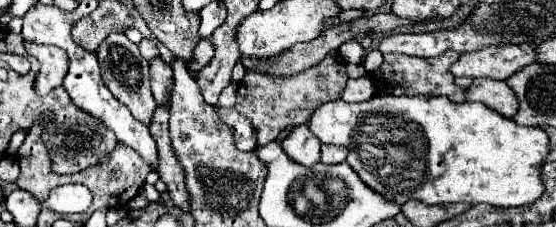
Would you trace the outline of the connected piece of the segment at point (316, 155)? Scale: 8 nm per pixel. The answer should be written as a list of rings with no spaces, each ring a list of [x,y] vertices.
[[[306,124],[292,128],[284,138],[282,148],[288,158],[304,166],[312,166],[320,162],[320,142],[314,138],[314,134],[308,130]]]

